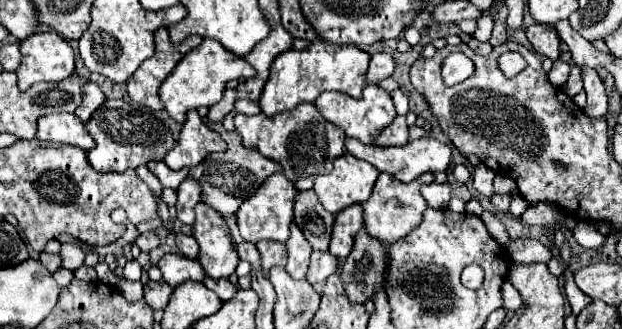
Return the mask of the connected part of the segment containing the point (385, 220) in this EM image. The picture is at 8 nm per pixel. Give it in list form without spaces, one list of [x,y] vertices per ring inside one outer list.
[[[381,173],[371,197],[363,203],[363,219],[365,219],[365,229],[371,233],[371,237],[375,237],[377,241],[381,241],[385,247],[407,237],[421,221],[423,211],[427,209],[427,201],[421,195],[421,187],[423,185],[431,185],[433,183],[433,175],[431,173],[423,173],[421,177],[417,177],[411,183],[401,183],[395,177]]]

